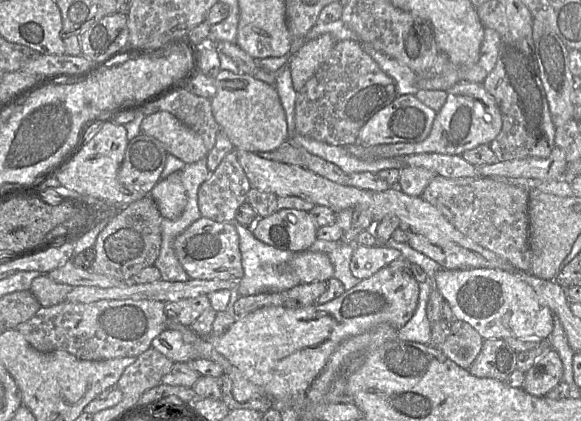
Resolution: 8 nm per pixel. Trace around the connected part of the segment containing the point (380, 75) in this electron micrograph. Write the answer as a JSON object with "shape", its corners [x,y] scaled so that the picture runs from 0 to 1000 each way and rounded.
{"shape":[[[582,97],[563,143],[511,221],[508,311],[575,347],[609,344],[630,290],[683,228],[680,192],[656,166],[618,97]]]}

